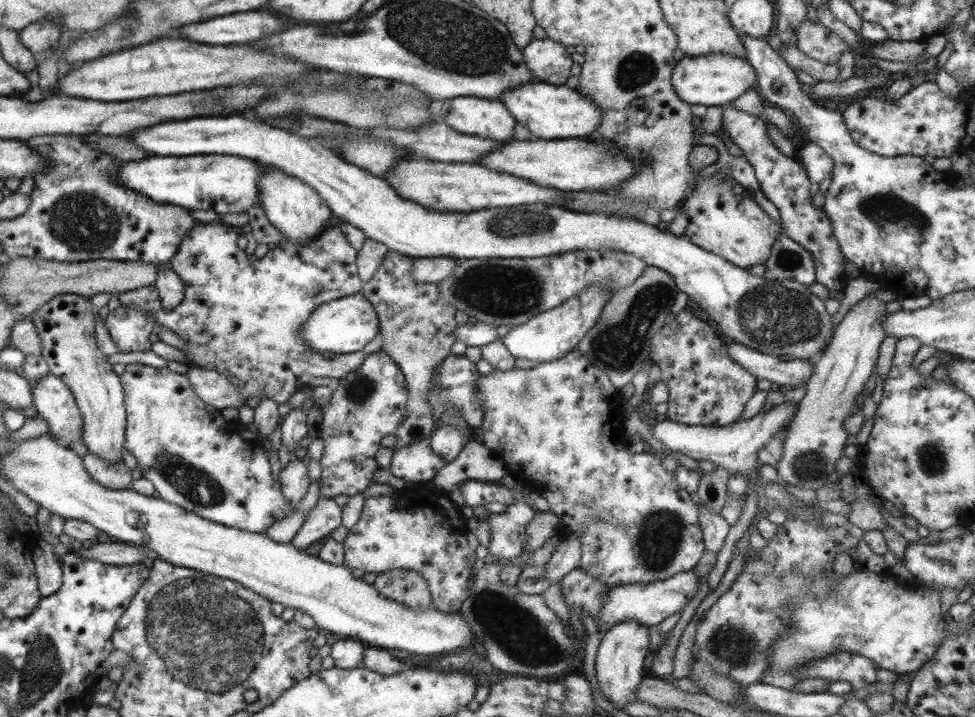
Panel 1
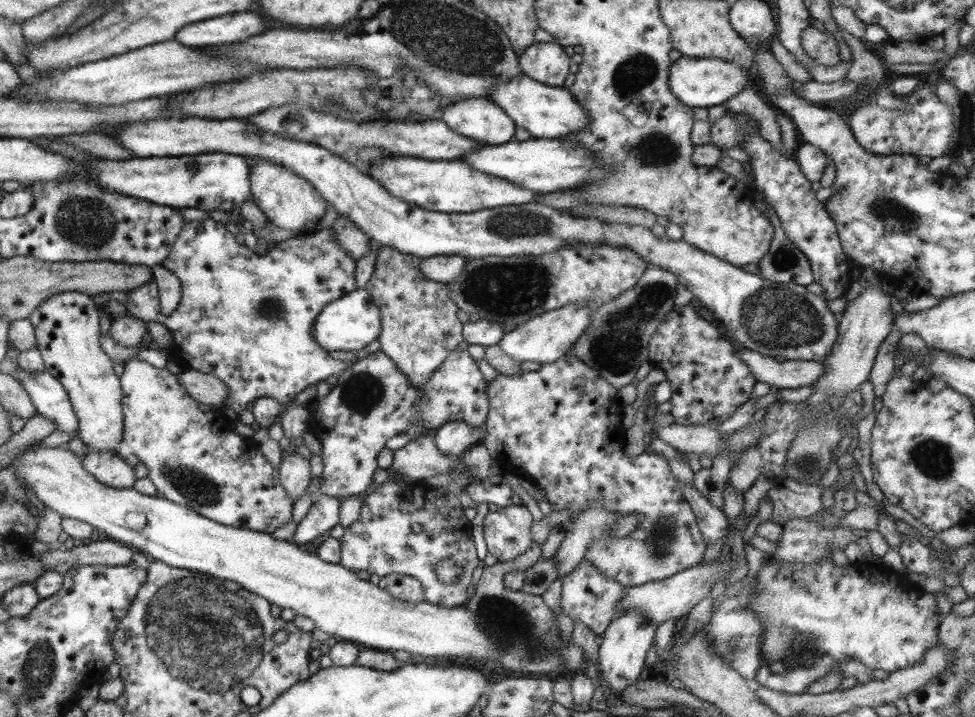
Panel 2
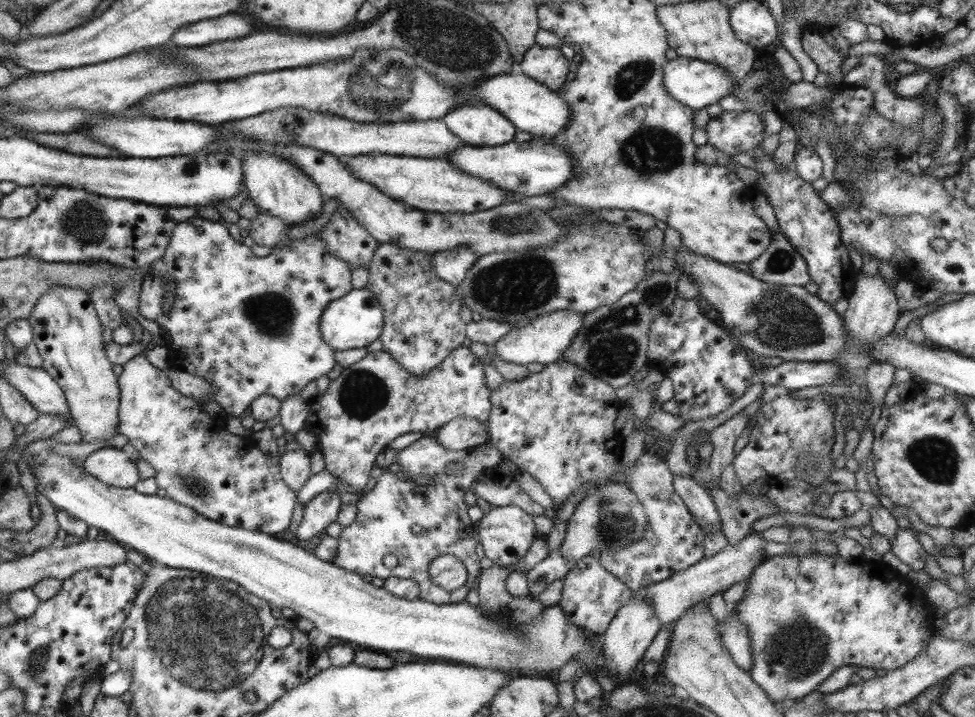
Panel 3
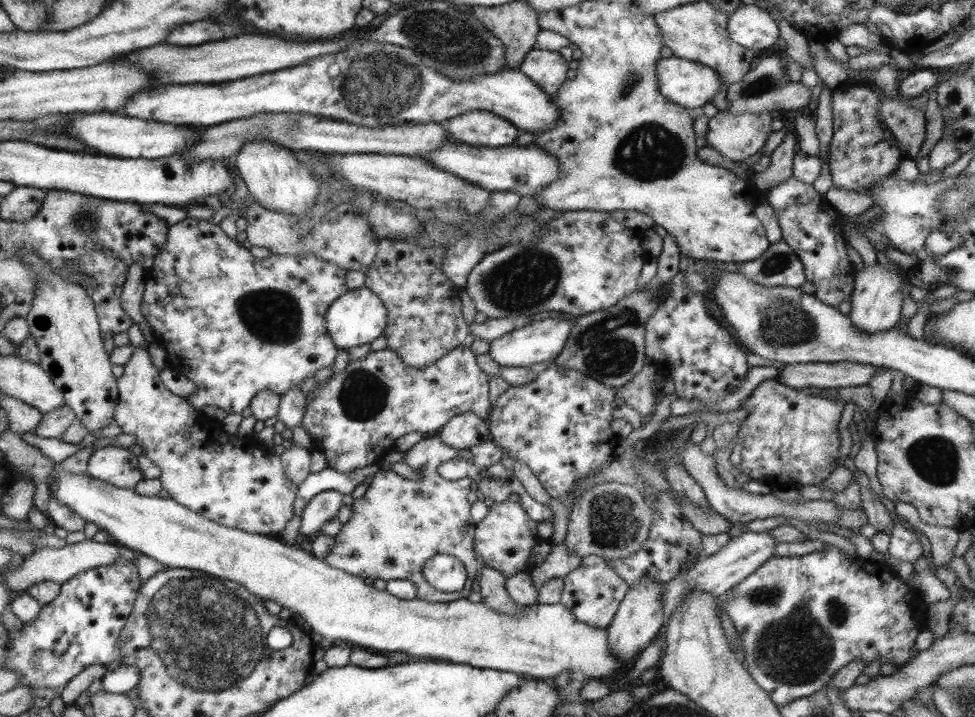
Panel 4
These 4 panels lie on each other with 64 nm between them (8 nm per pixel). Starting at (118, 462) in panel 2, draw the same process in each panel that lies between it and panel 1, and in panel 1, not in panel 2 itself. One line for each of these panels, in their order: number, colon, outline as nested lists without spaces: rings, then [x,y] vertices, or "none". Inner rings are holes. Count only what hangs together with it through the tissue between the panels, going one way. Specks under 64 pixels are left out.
1: [[[91,454],[83,458],[83,464],[85,472],[89,472],[89,476],[95,482],[99,482],[109,490],[125,490],[127,484],[131,482],[131,472],[123,464],[107,464]]]

